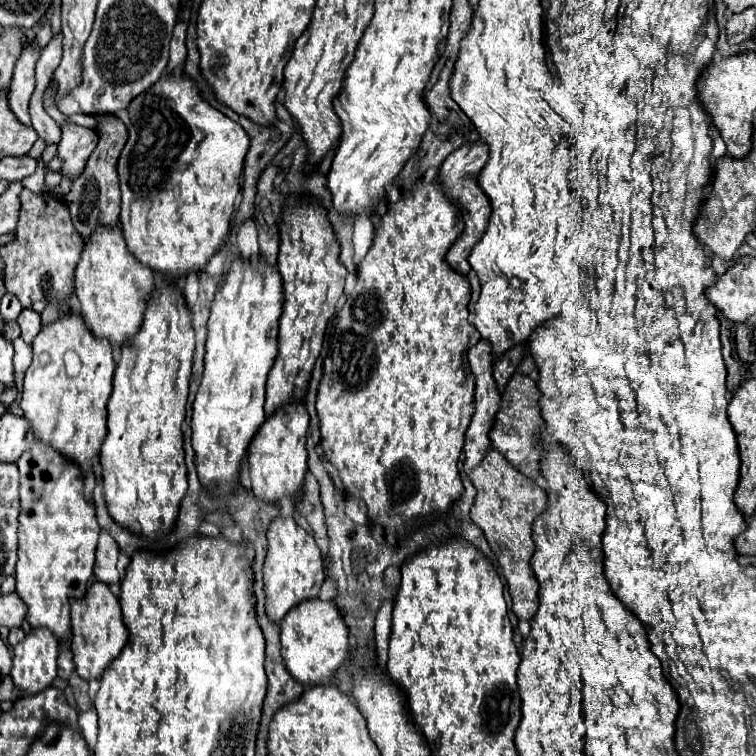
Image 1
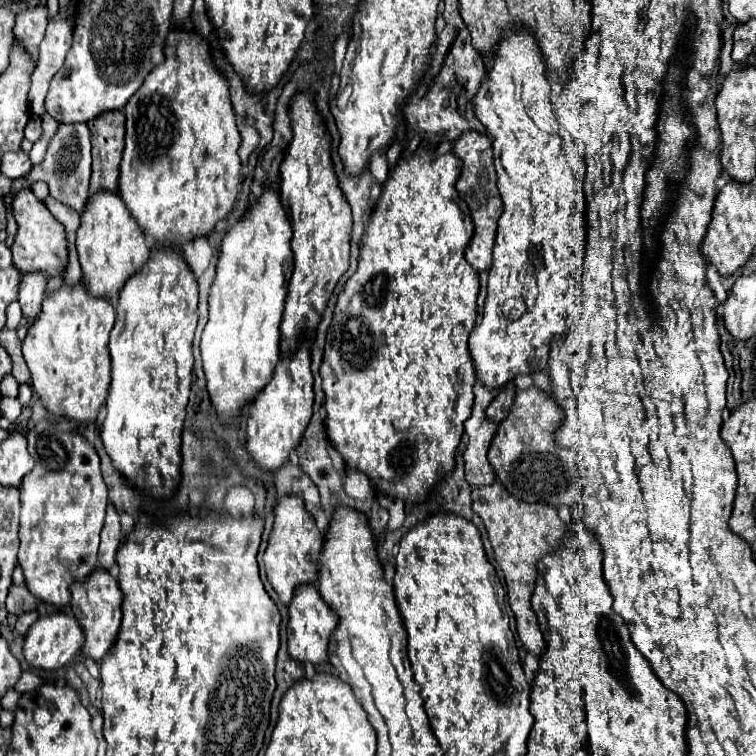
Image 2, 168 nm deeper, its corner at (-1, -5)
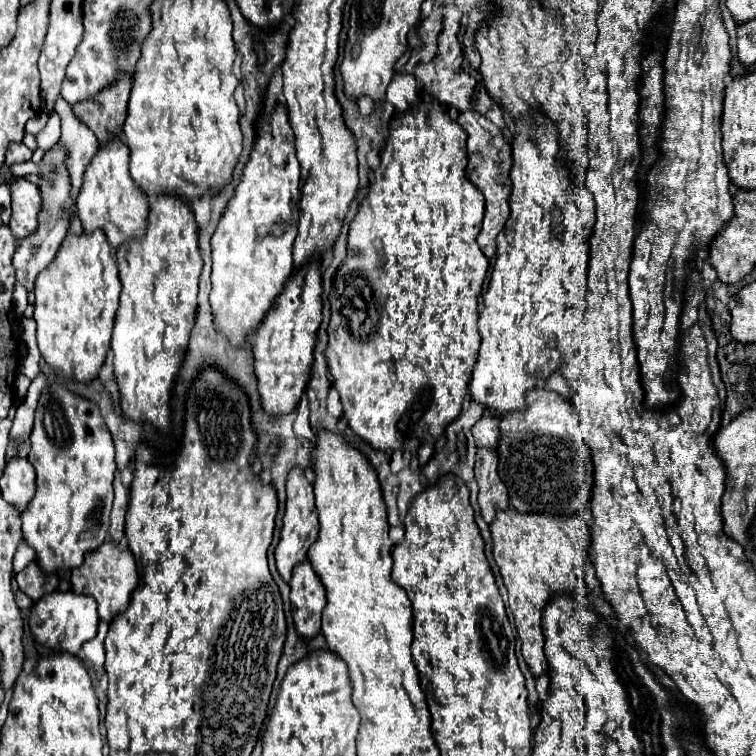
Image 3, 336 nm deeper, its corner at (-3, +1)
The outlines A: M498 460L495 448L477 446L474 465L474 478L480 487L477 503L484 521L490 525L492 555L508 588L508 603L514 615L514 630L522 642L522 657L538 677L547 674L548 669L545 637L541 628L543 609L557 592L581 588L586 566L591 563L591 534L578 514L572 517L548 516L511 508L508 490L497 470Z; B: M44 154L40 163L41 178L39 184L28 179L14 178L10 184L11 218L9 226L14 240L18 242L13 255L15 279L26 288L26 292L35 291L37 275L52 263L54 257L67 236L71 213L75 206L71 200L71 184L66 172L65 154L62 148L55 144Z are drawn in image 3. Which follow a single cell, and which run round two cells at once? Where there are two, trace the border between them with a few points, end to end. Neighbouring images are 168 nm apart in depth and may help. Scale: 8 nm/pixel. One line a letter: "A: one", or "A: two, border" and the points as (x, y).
A: two, border (510, 508), (497, 507), (489, 524)
B: two, border (39, 184), (41, 207), (38, 214), (38, 223), (35, 230), (18, 243)

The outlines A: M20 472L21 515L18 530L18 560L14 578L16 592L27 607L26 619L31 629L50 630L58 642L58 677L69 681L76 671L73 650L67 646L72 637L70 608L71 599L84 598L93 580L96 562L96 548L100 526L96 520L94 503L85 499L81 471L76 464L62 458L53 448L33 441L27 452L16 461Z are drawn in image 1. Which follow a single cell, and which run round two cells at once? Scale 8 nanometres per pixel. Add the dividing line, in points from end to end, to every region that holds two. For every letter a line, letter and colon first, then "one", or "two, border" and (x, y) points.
A: one

